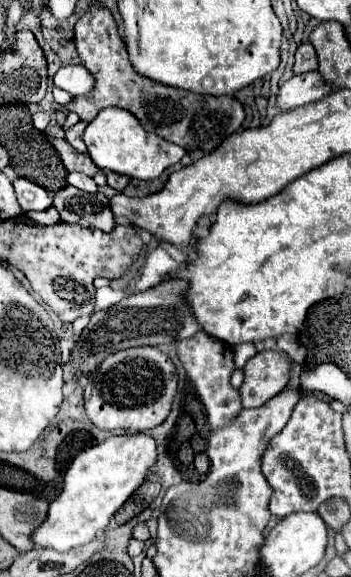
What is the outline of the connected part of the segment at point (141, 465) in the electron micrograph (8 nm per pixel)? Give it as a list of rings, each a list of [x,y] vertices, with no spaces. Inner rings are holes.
[[[115,435],[99,445],[81,451],[63,477],[63,491],[51,501],[45,521],[31,533],[35,549],[55,549],[65,553],[73,547],[87,545],[103,531],[117,509],[143,483],[147,469],[157,459],[157,445],[151,435]]]

